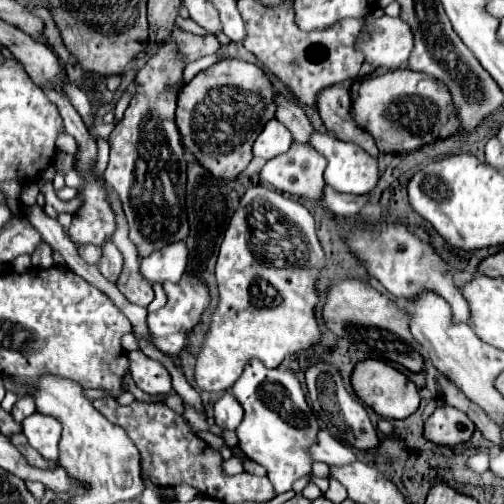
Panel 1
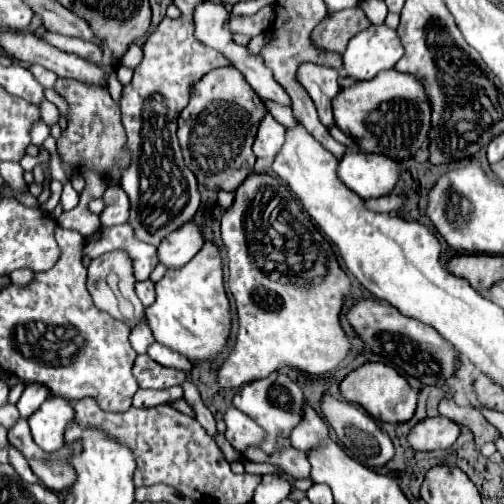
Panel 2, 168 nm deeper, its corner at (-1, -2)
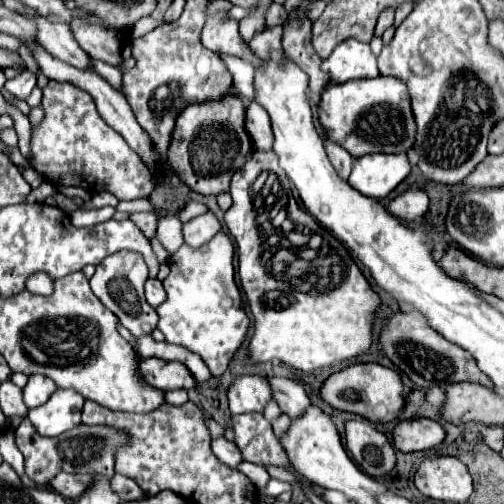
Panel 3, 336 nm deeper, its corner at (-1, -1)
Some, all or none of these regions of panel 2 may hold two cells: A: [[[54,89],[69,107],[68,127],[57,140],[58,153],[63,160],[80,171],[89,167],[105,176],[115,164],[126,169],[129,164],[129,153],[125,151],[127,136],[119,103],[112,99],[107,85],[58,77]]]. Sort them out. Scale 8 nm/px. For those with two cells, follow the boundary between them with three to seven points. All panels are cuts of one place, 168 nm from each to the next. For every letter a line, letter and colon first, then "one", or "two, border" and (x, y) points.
A: one

